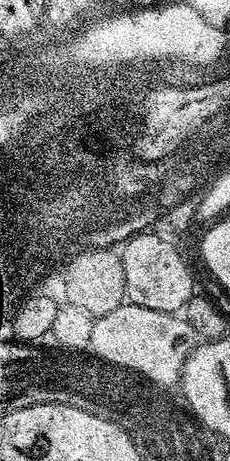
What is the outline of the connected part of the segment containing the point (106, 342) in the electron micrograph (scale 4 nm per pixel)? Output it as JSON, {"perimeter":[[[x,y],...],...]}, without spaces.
{"perimeter":[[[130,304],[113,308],[113,312],[94,319],[89,347],[90,353],[102,361],[115,358],[115,362],[135,366],[135,370],[146,368],[147,374],[161,376],[161,380],[168,382],[171,382],[174,374],[183,377],[183,365],[186,364],[192,349],[193,333],[183,316]]]}

